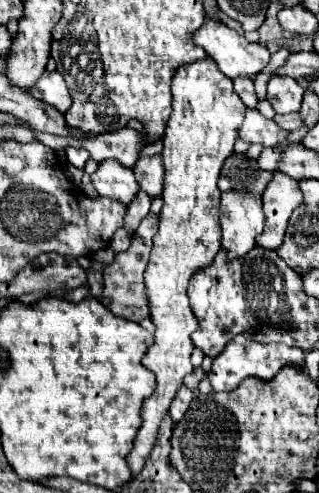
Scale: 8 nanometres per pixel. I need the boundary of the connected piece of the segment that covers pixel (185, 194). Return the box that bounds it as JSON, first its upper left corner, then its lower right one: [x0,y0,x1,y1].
[128,58,246,474]

